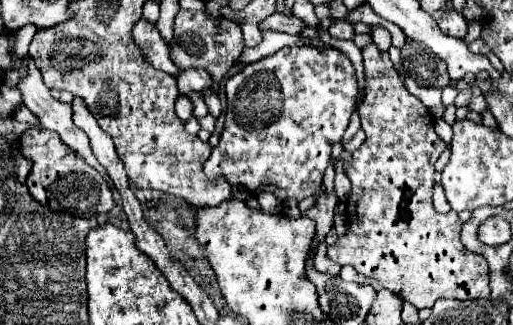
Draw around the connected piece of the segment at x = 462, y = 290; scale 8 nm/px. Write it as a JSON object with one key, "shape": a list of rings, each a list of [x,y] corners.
{"shape":[[[373,42],[363,50],[363,66],[365,66],[365,98],[359,106],[357,114],[361,118],[361,128],[367,138],[357,152],[353,152],[351,164],[345,168],[351,180],[351,194],[347,200],[347,232],[337,238],[333,246],[327,248],[327,256],[339,266],[353,266],[357,272],[367,278],[377,280],[383,288],[401,296],[405,302],[411,302],[415,308],[431,308],[439,298],[455,298],[455,300],[473,300],[473,298],[489,298],[489,268],[481,254],[465,250],[459,240],[459,232],[463,222],[457,212],[437,214],[431,204],[433,194],[433,164],[447,148],[447,144],[435,134],[435,118],[417,100],[403,82],[403,76],[397,72],[393,62],[389,60],[389,52],[379,50]]]}

